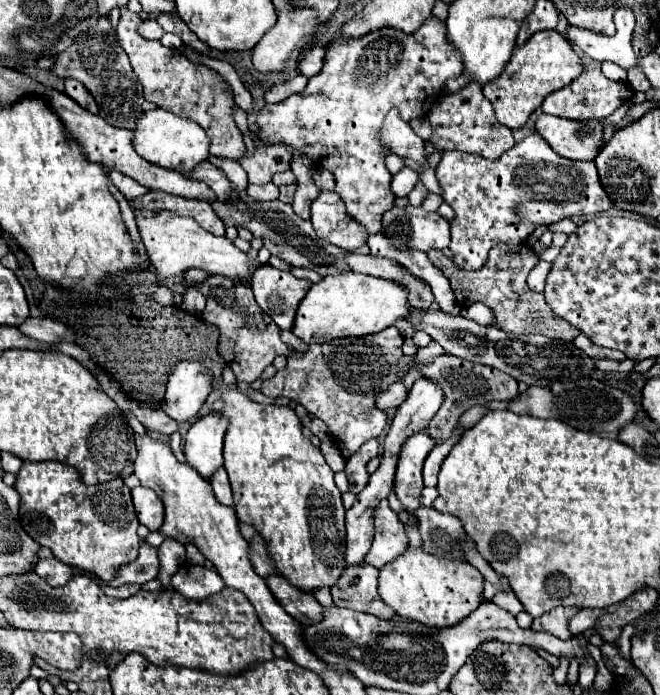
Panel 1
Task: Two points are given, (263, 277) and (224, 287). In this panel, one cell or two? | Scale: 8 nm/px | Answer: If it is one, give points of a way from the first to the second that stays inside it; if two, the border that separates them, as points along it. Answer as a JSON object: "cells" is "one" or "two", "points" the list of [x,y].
{"cells":"two","points":[[249,284],[259,307],[273,319],[280,330]]}

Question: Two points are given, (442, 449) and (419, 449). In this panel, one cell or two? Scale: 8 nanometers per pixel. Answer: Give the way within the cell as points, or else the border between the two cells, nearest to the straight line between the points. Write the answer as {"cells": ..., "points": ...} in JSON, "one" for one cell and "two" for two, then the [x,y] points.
{"cells":"two","points":[[424,487],[422,478],[423,465],[427,455],[433,450],[433,447],[436,447],[436,444]]}

